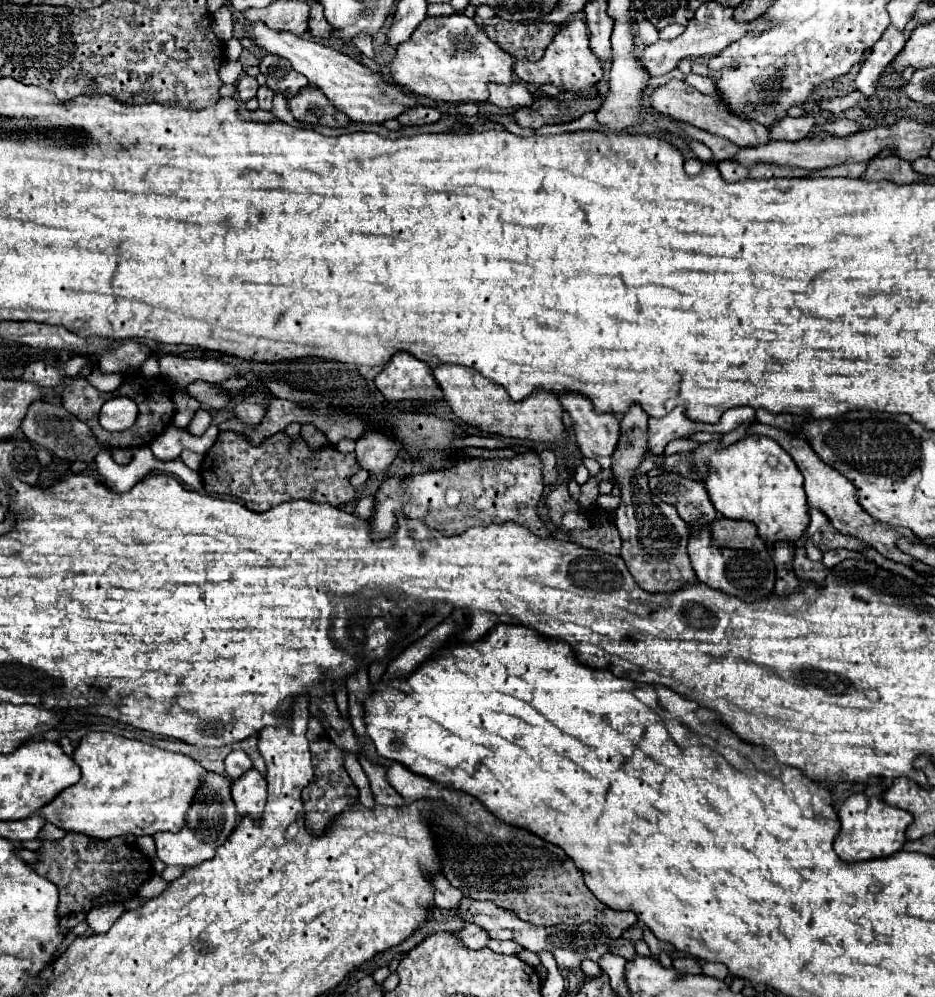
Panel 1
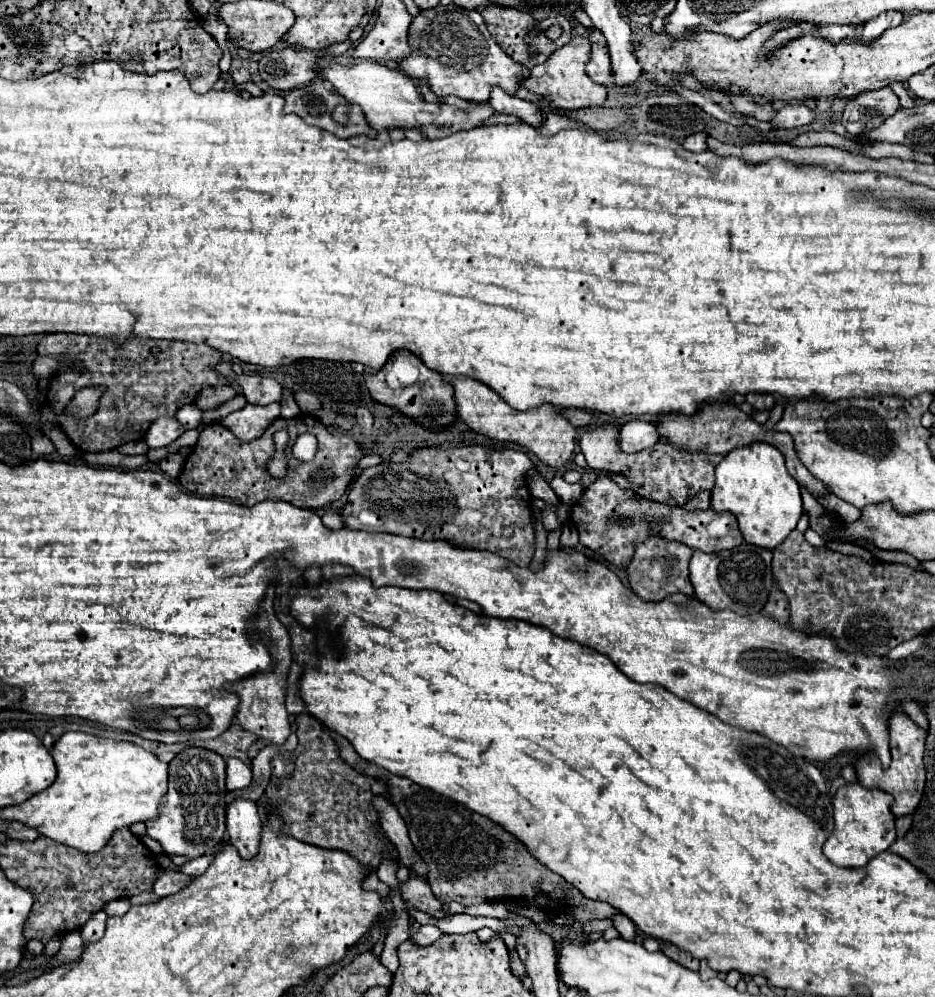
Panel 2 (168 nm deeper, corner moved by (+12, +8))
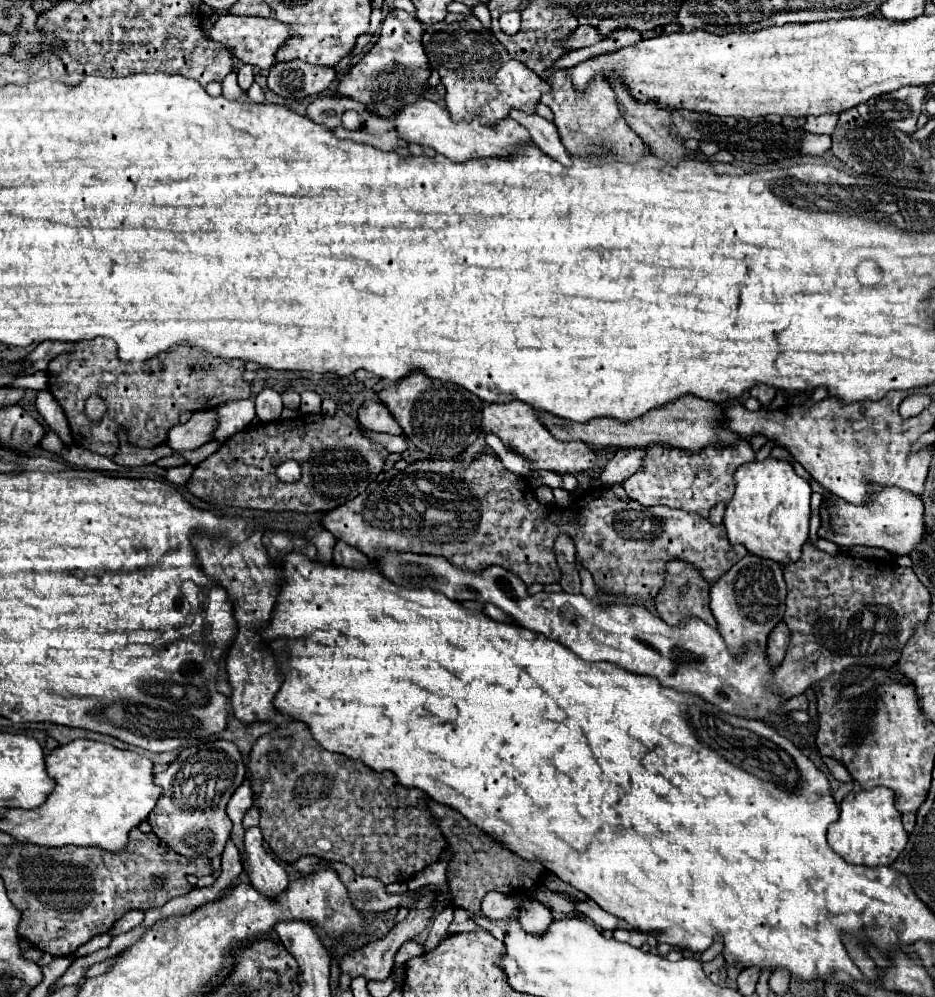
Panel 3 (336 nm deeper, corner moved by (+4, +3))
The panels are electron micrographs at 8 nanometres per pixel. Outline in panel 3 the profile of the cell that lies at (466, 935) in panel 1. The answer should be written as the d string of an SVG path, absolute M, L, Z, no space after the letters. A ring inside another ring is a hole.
M406 942L398 952L396 952L396 956L394 956L394 964L396 966L402 966L402 964L406 964L410 958L416 958L416 956L420 956L424 952L424 946L422 944L416 944L416 942Z

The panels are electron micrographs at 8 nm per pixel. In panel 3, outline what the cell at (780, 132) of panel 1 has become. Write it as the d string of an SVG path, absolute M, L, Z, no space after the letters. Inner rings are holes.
M822 114L822 116L808 116L804 130L812 134L832 134L838 122L838 114Z

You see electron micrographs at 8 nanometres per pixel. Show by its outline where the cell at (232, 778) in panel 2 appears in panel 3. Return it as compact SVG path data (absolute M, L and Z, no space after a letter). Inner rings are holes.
M246 780L236 792L234 796L230 798L228 802L228 816L234 824L232 828L232 842L238 846L238 852L240 856L244 856L246 852L242 852L242 832L244 832L244 826L242 826L242 818L244 814L252 808L252 788L250 788L250 782Z

